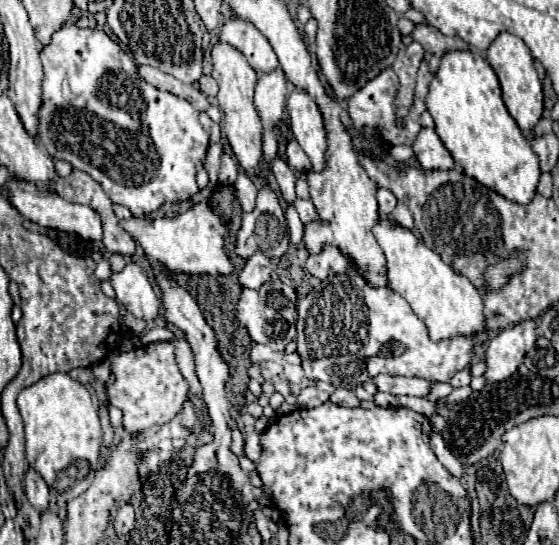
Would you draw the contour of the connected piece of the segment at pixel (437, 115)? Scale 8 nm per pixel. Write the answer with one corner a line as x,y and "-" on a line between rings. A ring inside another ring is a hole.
476,51
446,53
430,83
426,107
436,123
438,137
468,177
474,177
508,201
528,205
534,199
540,179
540,159
516,121
512,121
508,109
504,109
496,73
482,55

